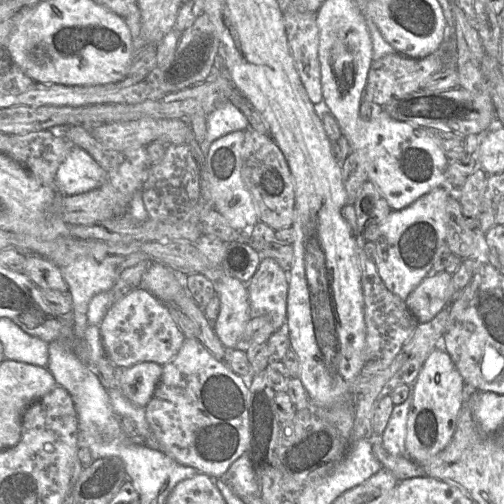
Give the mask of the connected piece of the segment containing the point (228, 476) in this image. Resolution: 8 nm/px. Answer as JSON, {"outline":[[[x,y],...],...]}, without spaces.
{"outline":[[[245,454],[236,459],[218,479],[221,479],[239,498],[259,494],[260,484]]]}

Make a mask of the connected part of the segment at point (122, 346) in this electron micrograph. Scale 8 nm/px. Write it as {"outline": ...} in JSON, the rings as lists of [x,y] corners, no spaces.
{"outline":[[[136,287],[122,296],[99,323],[106,358],[117,368],[139,362],[164,365],[180,350],[185,335],[170,315],[167,306],[144,288]]]}

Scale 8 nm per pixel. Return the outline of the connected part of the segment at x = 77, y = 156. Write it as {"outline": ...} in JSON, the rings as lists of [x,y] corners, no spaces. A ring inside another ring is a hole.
{"outline":[[[71,147],[59,166],[55,187],[60,196],[79,195],[106,182],[106,171],[83,149]]]}

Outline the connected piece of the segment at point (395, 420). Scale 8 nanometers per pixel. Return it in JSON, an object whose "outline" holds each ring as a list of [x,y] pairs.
{"outline":[[[410,394],[403,403],[394,405],[383,434],[377,438],[381,446],[392,455],[405,455],[406,423],[411,403]]]}

